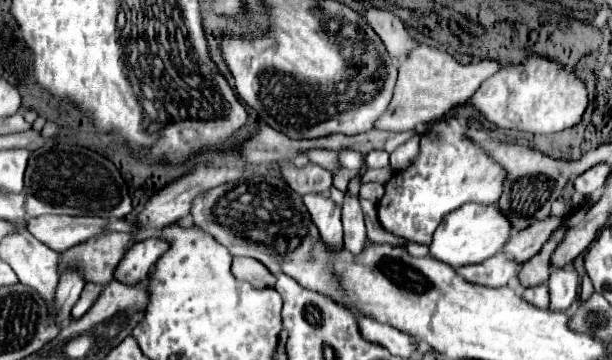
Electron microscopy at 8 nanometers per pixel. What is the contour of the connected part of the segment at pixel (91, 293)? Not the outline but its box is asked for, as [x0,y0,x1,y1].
[72,283,100,319]

